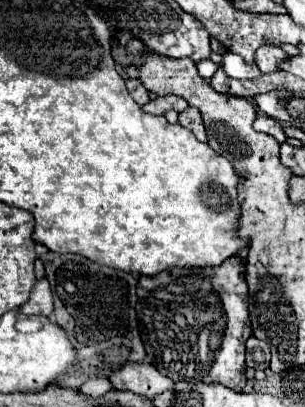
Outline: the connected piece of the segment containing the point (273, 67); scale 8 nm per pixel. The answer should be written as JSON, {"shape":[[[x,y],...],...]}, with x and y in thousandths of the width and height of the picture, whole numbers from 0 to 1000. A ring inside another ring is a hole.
{"shape":[[[852,115],[839,125],[839,160],[852,155],[859,179],[892,179],[918,170],[918,155],[931,155],[944,135],[918,115]]]}

